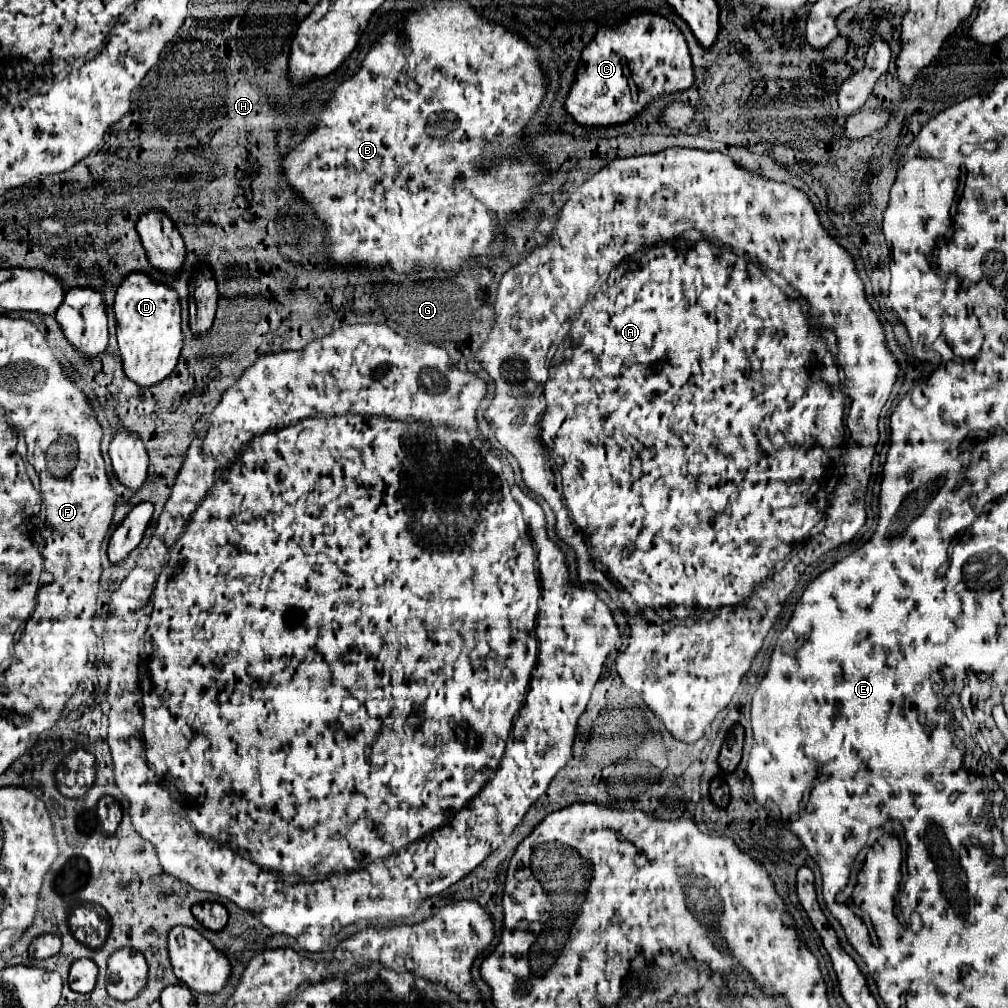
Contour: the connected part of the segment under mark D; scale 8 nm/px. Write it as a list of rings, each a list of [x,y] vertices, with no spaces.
[[[131,272],[117,288],[113,310],[125,374],[139,386],[151,386],[169,376],[183,348],[179,294],[173,288],[161,286],[145,272]]]

